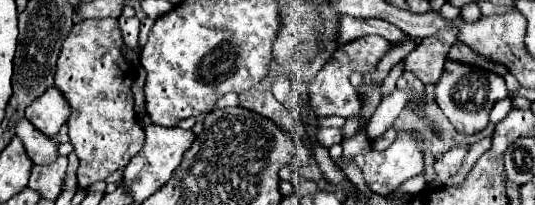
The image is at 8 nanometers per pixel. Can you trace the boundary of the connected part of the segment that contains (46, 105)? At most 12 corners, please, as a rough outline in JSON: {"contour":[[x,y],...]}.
{"contour":[[53,86],[25,110],[49,138],[69,118],[67,100]]}

